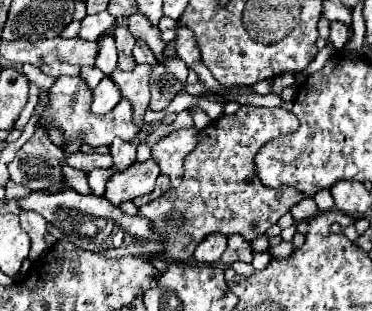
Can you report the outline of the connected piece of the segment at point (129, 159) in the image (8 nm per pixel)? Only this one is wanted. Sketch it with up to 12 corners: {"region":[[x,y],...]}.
{"region":[[115,140],[113,170],[127,170],[135,162],[135,142]]}

